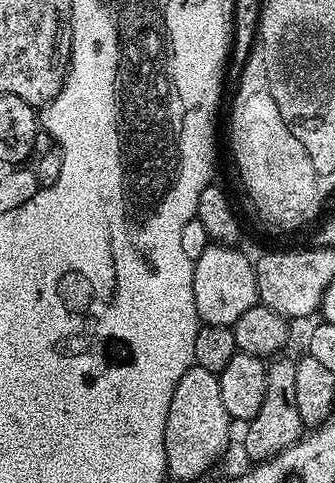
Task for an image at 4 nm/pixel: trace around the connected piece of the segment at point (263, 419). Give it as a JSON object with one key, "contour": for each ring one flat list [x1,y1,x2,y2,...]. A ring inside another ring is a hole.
{"contour":[[279,354,267,364,265,378,265,402,251,420,246,421,247,433,243,436,243,448,251,462,273,458,281,450,293,446,304,435,305,425,297,410,297,374,295,360]]}

